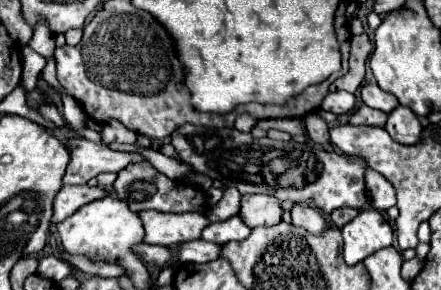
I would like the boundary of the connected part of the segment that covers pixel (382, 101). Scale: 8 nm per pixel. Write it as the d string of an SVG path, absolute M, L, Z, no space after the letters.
M376 82L366 84L360 94L362 94L362 100L364 100L366 106L376 108L376 110L382 110L382 112L386 112L386 114L388 114L390 110L394 110L394 108L400 104L392 94L380 90L380 86L378 86Z

